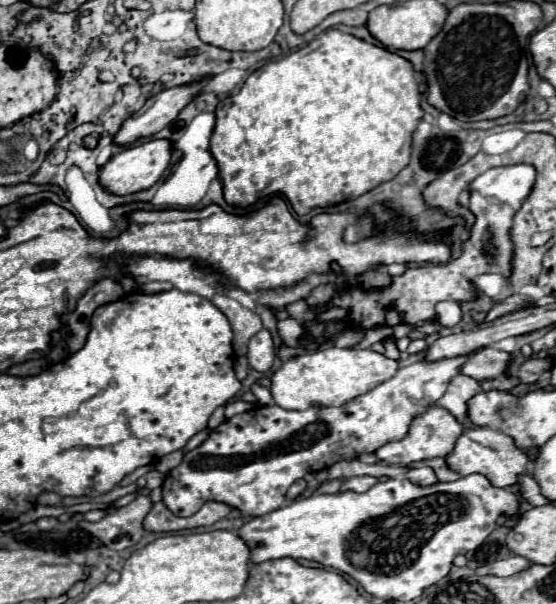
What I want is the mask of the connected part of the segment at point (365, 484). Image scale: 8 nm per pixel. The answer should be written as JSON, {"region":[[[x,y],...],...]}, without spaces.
{"region":[[[356,476],[356,478],[348,478],[348,480],[342,482],[340,492],[348,492],[348,490],[370,490],[376,482],[378,482],[378,478],[374,478],[374,476]]]}

